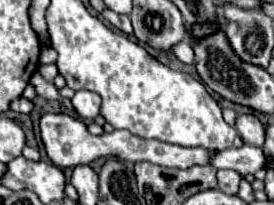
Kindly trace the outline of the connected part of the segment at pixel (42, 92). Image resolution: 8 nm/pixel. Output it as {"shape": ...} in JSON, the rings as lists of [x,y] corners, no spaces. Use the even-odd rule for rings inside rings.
{"shape":[[[35,72],[31,79],[30,84],[32,84],[37,92],[37,95],[47,99],[56,100],[64,104],[70,111],[76,114],[70,99],[63,98],[59,94],[59,90],[56,89],[53,83],[49,83],[41,76],[39,72]]]}

